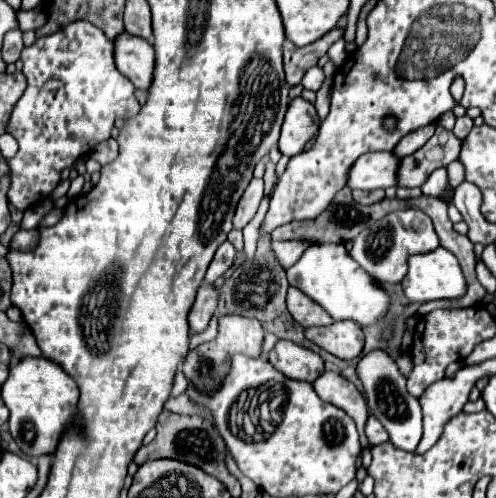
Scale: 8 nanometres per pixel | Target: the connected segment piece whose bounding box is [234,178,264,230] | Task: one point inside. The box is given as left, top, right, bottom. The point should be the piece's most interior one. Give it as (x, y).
(248, 204)

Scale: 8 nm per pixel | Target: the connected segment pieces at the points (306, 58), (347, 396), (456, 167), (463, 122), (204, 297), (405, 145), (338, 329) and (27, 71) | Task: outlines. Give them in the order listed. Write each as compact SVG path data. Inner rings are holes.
M334 28L328 32L328 36L322 36L314 44L308 46L294 46L292 42L284 42L284 72L286 72L286 82L290 86L300 84L302 76L306 74L308 68L316 66L316 62L328 52L328 48L338 42L344 36L344 28Z
M324 372L314 382L314 390L324 402L342 408L355 421L361 446L370 446L364 432L369 411L362 392L338 372Z
M456 160L456 162L452 162L452 164L448 166L448 180L450 180L450 186L452 186L452 188L454 188L456 184L460 184L460 182L464 180L464 176L466 176L466 172L464 172L464 166L462 166L460 160Z
M462 116L462 118L456 118L456 126L454 126L454 134L460 138L460 140L464 140L464 136L468 136L468 132L472 130L472 118L468 118L468 116Z
M212 284L200 286L196 302L188 314L188 324L192 334L204 332L208 328L208 322L216 312L216 298L218 298L218 288L212 288Z
M430 124L430 126L424 126L424 128L420 128L420 130L408 134L406 138L402 138L402 140L396 144L396 148L394 148L392 152L394 152L398 158L404 158L404 156L416 152L416 150L418 150L418 148L432 136L434 130L436 130L436 126Z
M352 320L334 322L324 328L306 328L306 338L342 360L356 358L364 348L364 332Z
M80 20L76 24L68 24L62 32L52 36L38 38L32 46L22 50L24 76L28 80L28 88L14 106L10 116L8 132L18 140L18 154L8 160L12 172L12 184L8 190L8 200L16 210L26 210L38 200L48 198L60 182L60 172L64 168L72 168L78 156L88 154L94 146L110 138L116 118L132 118L140 112L140 104L134 96L134 84L116 70L114 64L114 42L110 42L100 28Z

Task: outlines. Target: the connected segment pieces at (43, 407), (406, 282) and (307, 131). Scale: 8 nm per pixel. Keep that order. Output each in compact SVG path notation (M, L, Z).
M24 356L18 364L10 366L8 378L2 384L2 398L10 410L10 434L32 458L40 454L52 454L64 432L64 428L76 418L78 386L64 372L64 368L44 356Z
M436 248L426 254L414 254L408 258L408 274L402 280L402 290L412 302L428 302L440 298L458 298L466 292L466 282L460 264L452 252L446 248Z
M294 98L288 106L284 124L282 124L282 134L278 148L286 156L296 156L304 150L304 146L318 134L320 128L320 118L314 108L304 98Z

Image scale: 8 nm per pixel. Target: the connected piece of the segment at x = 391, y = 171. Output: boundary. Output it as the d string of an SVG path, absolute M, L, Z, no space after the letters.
M368 152L362 154L348 172L348 188L376 190L396 186L398 158L392 152Z

